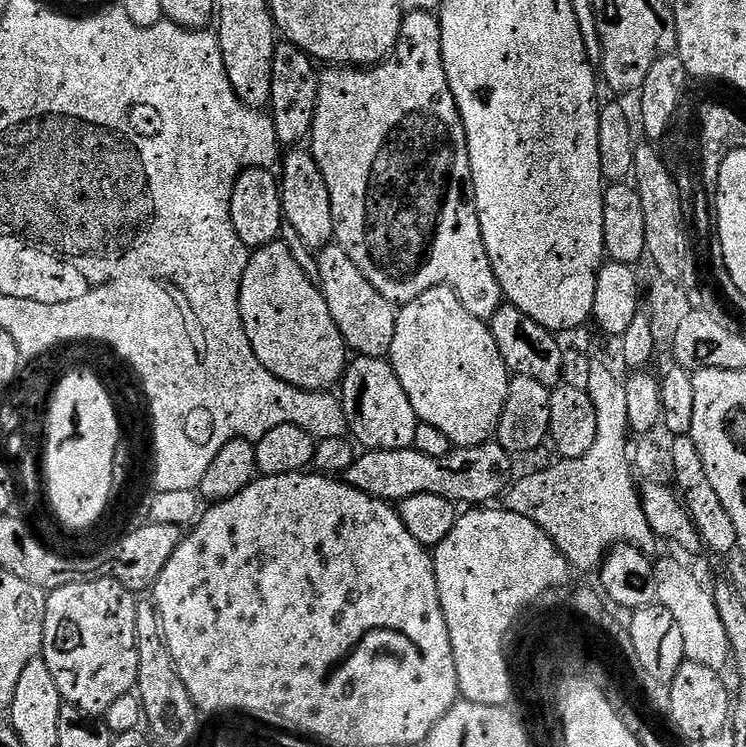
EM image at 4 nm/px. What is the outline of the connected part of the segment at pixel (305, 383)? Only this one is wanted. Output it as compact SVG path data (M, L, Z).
M283 239L255 249L242 274L240 313L258 362L282 382L306 392L332 390L343 381L350 349L326 306L317 281L294 262Z

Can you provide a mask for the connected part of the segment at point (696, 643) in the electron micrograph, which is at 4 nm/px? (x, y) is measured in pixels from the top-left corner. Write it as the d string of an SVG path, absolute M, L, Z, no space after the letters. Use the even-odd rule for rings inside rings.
M672 557L653 565L653 581L656 585L656 600L661 607L668 609L678 623L682 635L685 659L716 671L723 671L726 658L729 659L728 635L722 626L713 593L693 579Z

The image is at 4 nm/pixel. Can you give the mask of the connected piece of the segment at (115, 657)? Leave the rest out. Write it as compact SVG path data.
M111 578L103 579L94 582L92 580L80 585L66 585L47 593L44 651L42 653L42 659L46 662L46 666L50 666L50 674L54 674L54 682L60 691L61 701L65 705L76 708L80 712L83 712L84 715L93 718L103 717L104 712L110 710L110 706L114 706L114 702L118 702L118 698L122 698L122 694L133 691L136 687L136 679L138 678L138 638L134 630L134 614L136 613L138 603L137 597L130 589L122 586L116 580Z

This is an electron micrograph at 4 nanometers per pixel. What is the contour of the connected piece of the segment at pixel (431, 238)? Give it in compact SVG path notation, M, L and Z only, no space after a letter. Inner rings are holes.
M435 11L411 12L405 15L400 27L400 37L388 59L368 67L360 66L328 66L318 76L318 98L314 110L314 122L310 137L310 151L322 170L322 178L326 182L326 190L330 190L330 206L334 218L334 240L346 254L362 270L362 274L393 306L403 306L414 302L418 294L426 294L434 286L446 286L458 294L458 302L474 314L474 318L485 322L491 321L492 315L502 307L500 283L492 269L490 258L486 254L486 246L482 238L482 226L478 222L476 202L472 198L470 170L470 154L466 142L466 130L460 117L458 106L454 102L454 94L450 90L450 82L446 78L446 66L442 62L442 30L440 17Z

